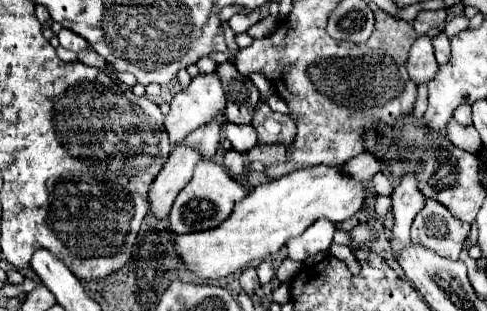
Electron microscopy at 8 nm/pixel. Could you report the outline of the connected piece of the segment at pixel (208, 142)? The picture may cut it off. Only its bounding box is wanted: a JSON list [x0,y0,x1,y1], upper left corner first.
[181,114,223,156]

